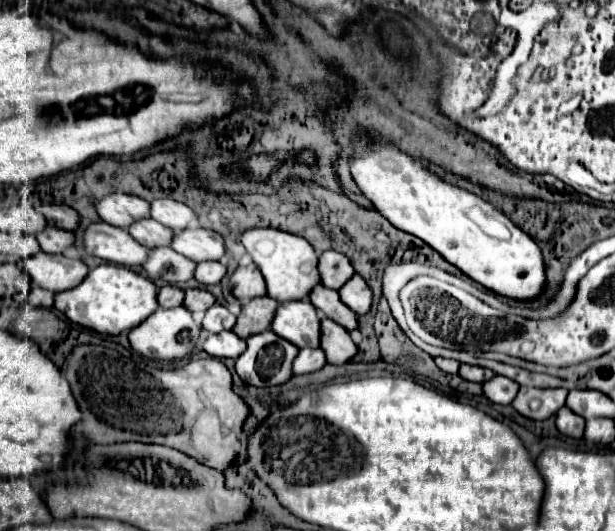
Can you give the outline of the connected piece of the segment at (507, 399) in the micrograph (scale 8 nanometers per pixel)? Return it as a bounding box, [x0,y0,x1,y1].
[483,375,519,405]

